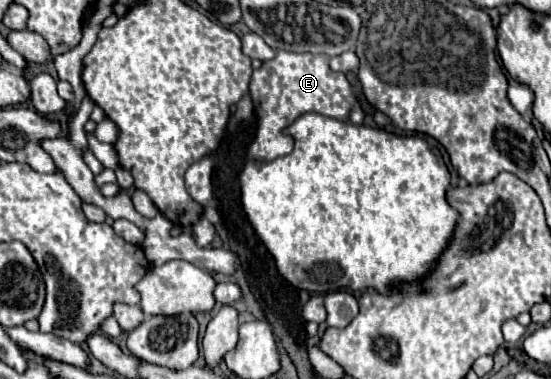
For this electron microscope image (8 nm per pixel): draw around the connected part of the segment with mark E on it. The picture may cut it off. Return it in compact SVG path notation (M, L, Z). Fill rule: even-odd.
M278 50L272 60L262 62L262 68L254 70L250 82L250 98L256 114L256 136L246 148L246 160L272 162L276 156L284 156L294 148L292 136L284 130L304 112L318 112L346 122L356 98L352 86L342 72L334 72L328 66L326 54L296 54Z

